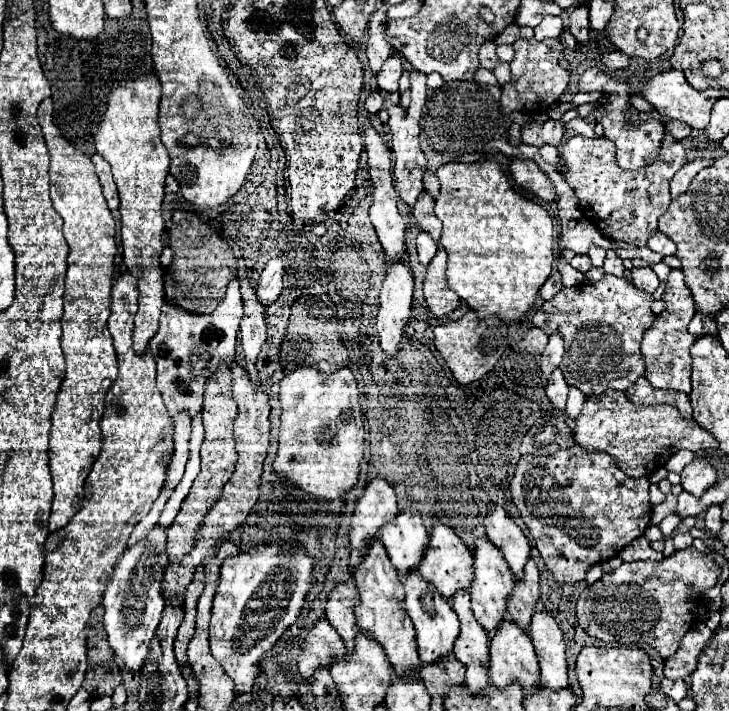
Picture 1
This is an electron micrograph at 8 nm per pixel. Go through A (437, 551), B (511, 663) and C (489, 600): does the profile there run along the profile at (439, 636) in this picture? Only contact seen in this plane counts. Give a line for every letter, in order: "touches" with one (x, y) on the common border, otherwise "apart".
A: touches (432, 585)
B: apart
C: apart

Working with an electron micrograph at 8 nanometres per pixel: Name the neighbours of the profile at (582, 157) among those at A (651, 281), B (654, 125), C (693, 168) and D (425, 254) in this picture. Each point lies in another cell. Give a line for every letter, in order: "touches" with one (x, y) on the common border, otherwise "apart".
A: apart
B: touches (629, 169)
C: touches (674, 175)
D: apart

